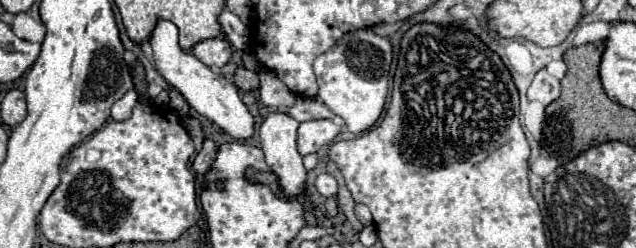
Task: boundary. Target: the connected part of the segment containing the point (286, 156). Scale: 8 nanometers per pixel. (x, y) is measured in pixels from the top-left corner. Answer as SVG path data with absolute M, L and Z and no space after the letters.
M270 113L260 127L260 147L270 171L278 177L284 195L298 197L306 193L306 169L296 149L298 121L284 113Z

